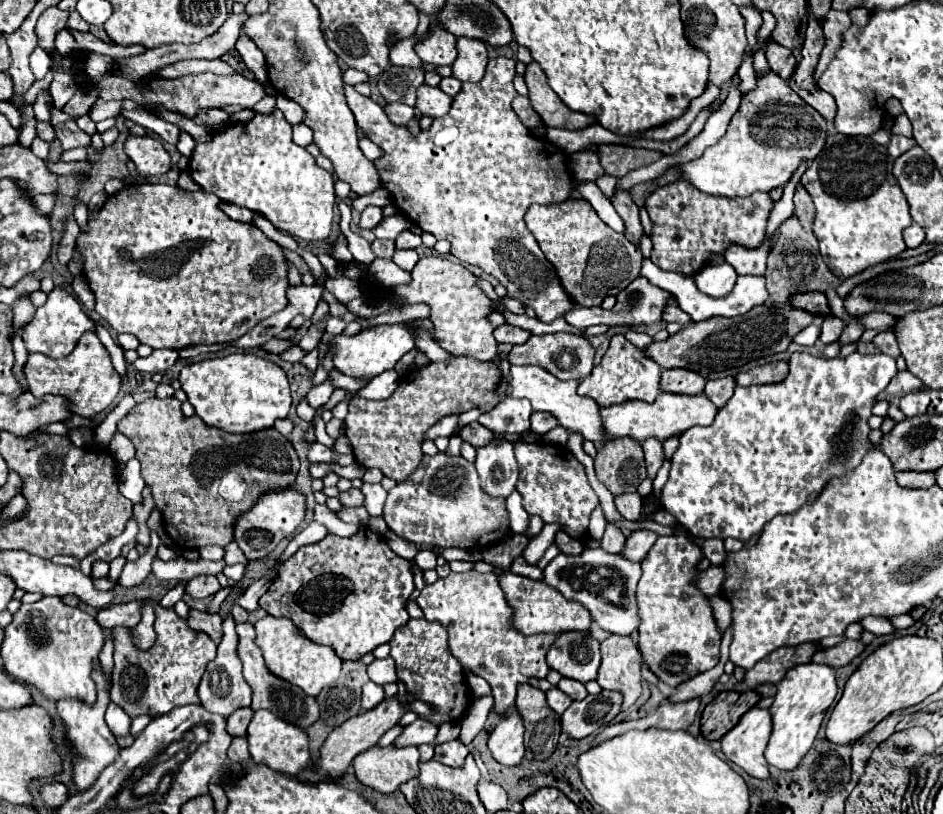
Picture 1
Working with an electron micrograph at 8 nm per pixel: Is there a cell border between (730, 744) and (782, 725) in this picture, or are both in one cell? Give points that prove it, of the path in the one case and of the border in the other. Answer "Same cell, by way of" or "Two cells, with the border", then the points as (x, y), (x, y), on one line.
Two cells, with the border (769, 710), (772, 716), (772, 734), (769, 738), (768, 746), (765, 750), (764, 755), (767, 759), (768, 765), (770, 766)

